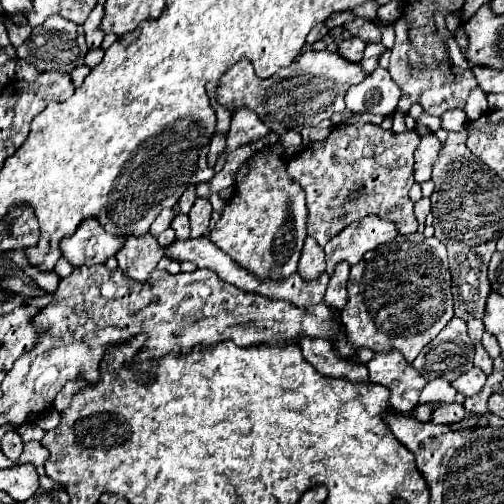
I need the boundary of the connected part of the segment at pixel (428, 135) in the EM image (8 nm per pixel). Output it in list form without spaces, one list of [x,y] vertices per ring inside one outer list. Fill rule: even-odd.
[[[418,126],[416,130],[422,132],[422,142],[418,146],[418,152],[415,152],[414,155],[414,178],[416,182],[426,182],[431,179],[433,166],[438,158],[438,150],[442,144],[436,140],[430,128]]]

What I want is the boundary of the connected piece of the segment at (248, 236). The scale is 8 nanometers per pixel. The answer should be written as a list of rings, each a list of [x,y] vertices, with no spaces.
[[[276,152],[250,158],[246,178],[236,186],[236,194],[208,236],[230,254],[232,260],[254,272],[260,280],[282,280],[294,274],[306,240],[306,198],[302,188],[290,180],[286,164],[288,162]]]

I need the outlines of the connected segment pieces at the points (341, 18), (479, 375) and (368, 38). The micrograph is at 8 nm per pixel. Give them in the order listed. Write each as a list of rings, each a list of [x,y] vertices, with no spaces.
[[[338,12],[338,14],[334,14],[334,16],[330,16],[330,18],[326,20],[326,26],[332,30],[332,28],[336,28],[336,26],[344,26],[344,24],[350,22],[350,20],[354,20],[354,14],[352,14],[352,12]]]
[[[472,368],[472,370],[468,370],[466,374],[462,374],[462,376],[458,376],[454,382],[450,382],[454,388],[456,388],[456,392],[460,392],[460,394],[464,394],[464,396],[474,396],[474,394],[478,394],[480,390],[482,390],[482,386],[484,386],[484,382],[486,382],[486,374],[480,370],[480,368]]]
[[[356,18],[356,20],[350,24],[350,30],[354,32],[354,36],[362,38],[366,44],[370,44],[370,42],[380,42],[380,38],[382,38],[378,24],[376,24],[376,22],[370,22],[370,20],[360,20],[360,18]]]

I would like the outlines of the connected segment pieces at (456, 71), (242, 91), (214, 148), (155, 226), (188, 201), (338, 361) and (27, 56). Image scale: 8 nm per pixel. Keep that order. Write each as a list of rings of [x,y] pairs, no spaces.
[[[402,16],[394,24],[394,30],[396,30],[396,44],[390,50],[392,56],[390,56],[390,68],[388,70],[392,74],[392,80],[402,90],[398,112],[408,112],[408,108],[412,104],[416,104],[416,102],[422,104],[424,110],[428,114],[432,114],[432,116],[442,116],[450,108],[464,108],[468,94],[478,86],[478,82],[474,78],[474,72],[470,68],[458,68],[452,62],[432,64],[430,68],[418,68],[418,70],[410,68],[410,62],[408,62],[408,52],[410,52],[408,32],[410,32],[410,22],[404,20],[404,16]]]
[[[304,52],[288,68],[282,68],[276,76],[262,80],[256,76],[254,66],[248,60],[240,60],[230,68],[218,86],[218,100],[228,110],[246,106],[254,110],[260,120],[276,134],[284,134],[290,128],[300,130],[304,126],[316,126],[330,118],[334,112],[344,112],[344,96],[350,86],[360,84],[368,74],[358,62],[350,62],[338,52]]]
[[[216,134],[216,136],[212,138],[212,142],[210,142],[210,154],[208,154],[210,166],[216,164],[218,156],[220,156],[224,150],[226,150],[226,134]]]
[[[168,208],[168,210],[162,210],[160,214],[158,214],[158,218],[152,222],[152,228],[150,228],[150,234],[154,234],[154,236],[158,236],[160,232],[164,232],[166,228],[170,228],[170,224],[172,224],[172,220],[174,220],[174,216],[178,214],[178,208]]]
[[[190,185],[187,190],[183,193],[181,196],[179,202],[178,202],[178,208],[180,208],[180,212],[182,214],[188,214],[190,212],[190,208],[192,208],[192,204],[194,204],[195,200],[197,198],[196,192],[195,192],[195,186]]]
[[[302,336],[300,344],[304,358],[324,376],[346,378],[350,382],[368,382],[368,372],[364,364],[354,364],[352,360],[342,360],[332,348],[330,340],[306,340]]]
[[[52,16],[48,18],[42,26],[32,30],[32,36],[16,48],[16,56],[26,60],[28,64],[34,64],[38,70],[56,70],[56,72],[72,72],[76,66],[84,64],[88,48],[84,42],[84,28],[62,18],[62,16]]]

